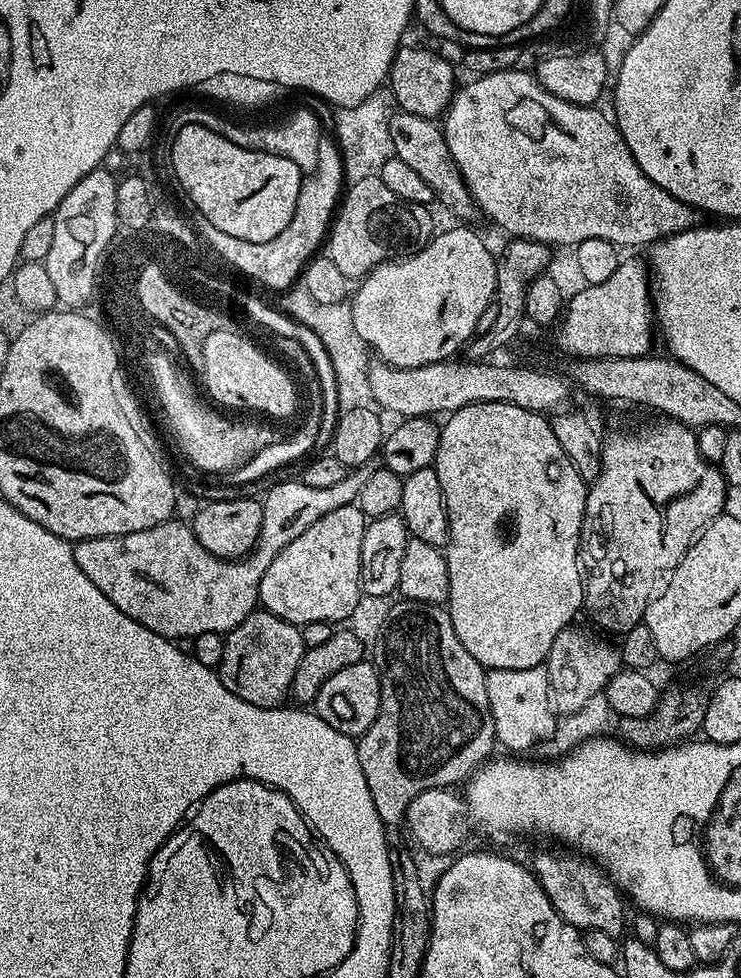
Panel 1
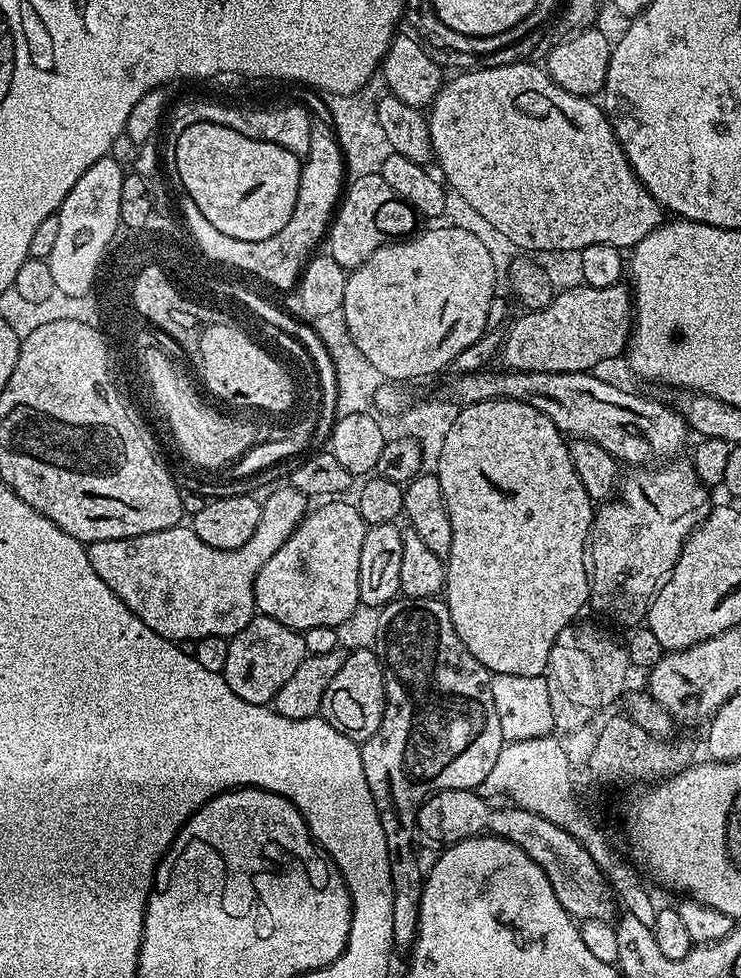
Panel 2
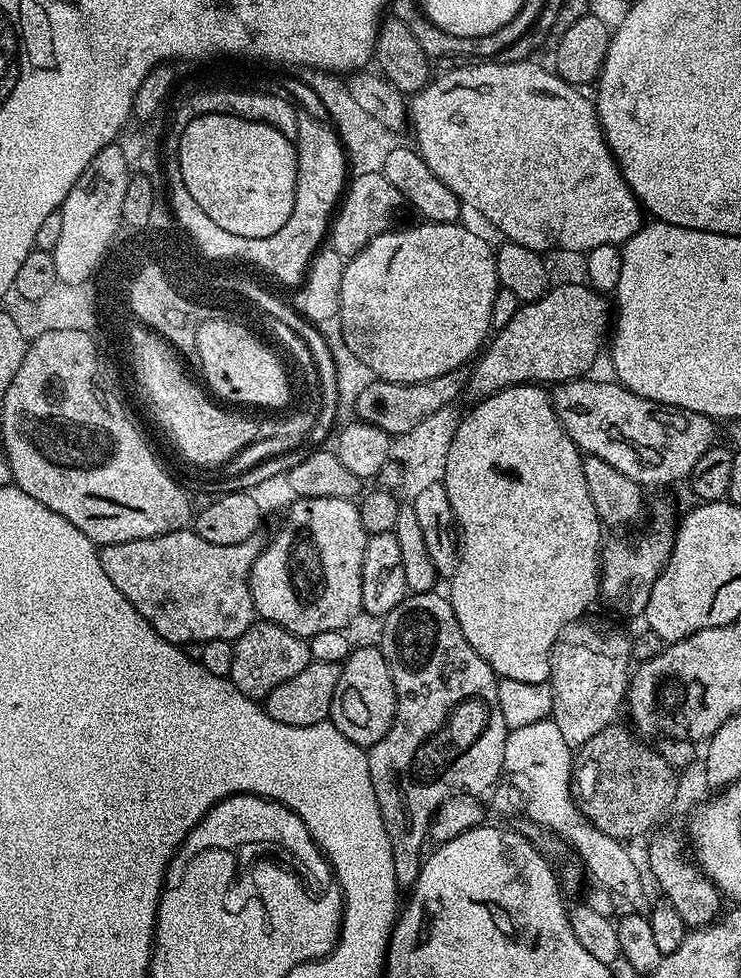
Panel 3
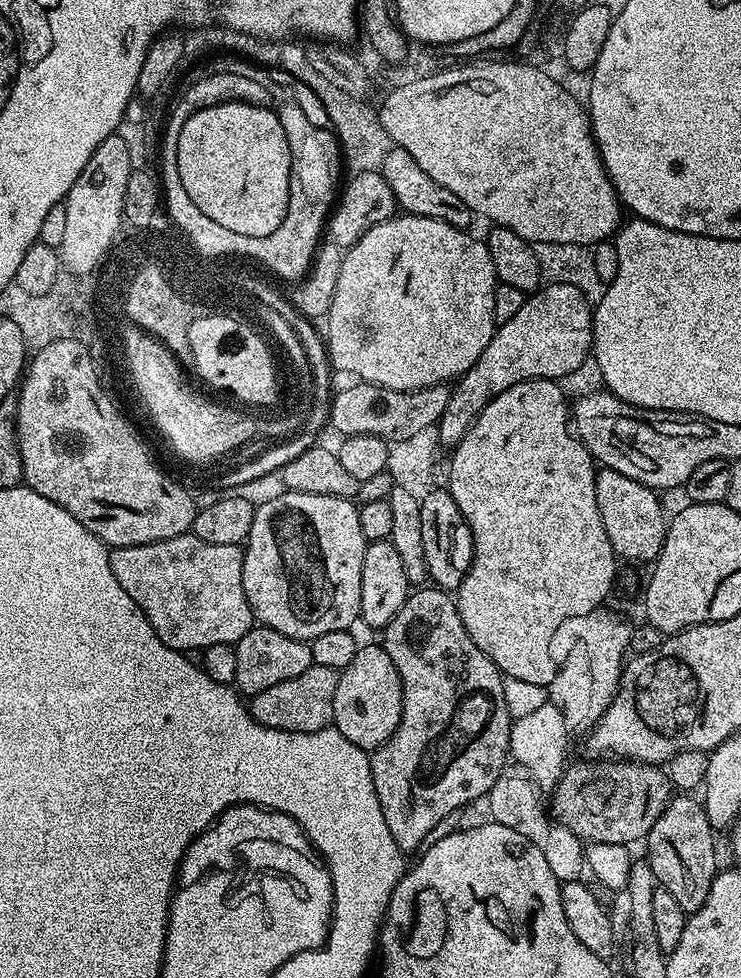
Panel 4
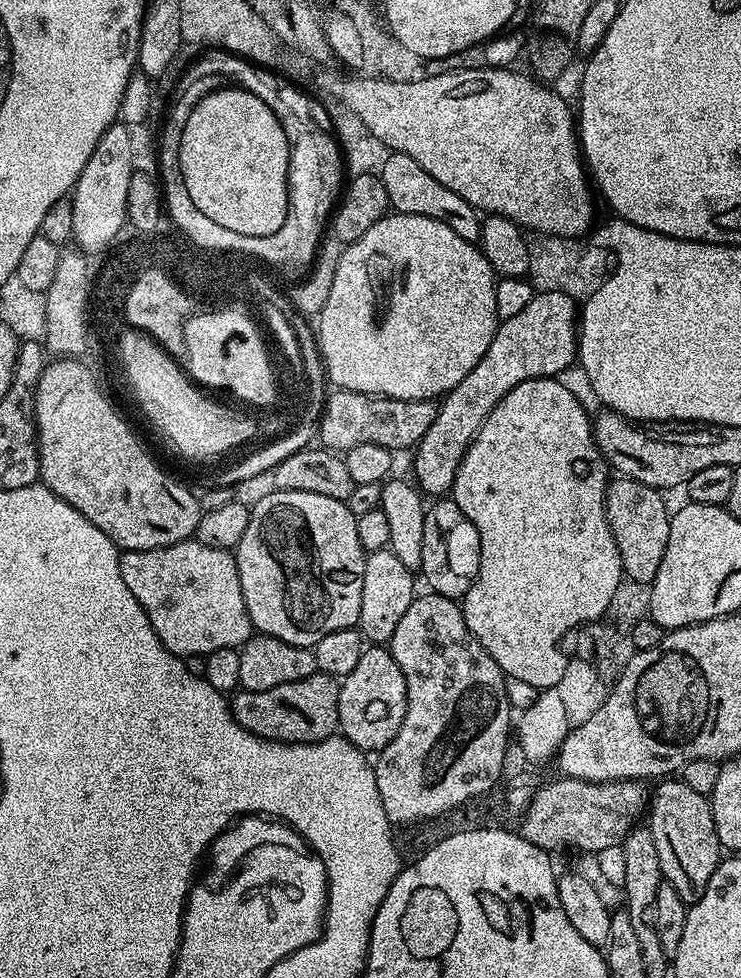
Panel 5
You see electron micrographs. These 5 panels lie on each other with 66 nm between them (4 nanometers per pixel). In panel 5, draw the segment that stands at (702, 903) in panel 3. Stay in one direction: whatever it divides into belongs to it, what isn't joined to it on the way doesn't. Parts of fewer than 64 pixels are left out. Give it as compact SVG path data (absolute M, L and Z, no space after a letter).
M664 778L657 784L660 785L656 793L650 796L650 827L654 850L658 850L660 875L667 884L674 886L674 890L678 890L678 898L691 906L702 898L710 874L714 874L722 859L712 805L707 795L692 790L683 778Z

